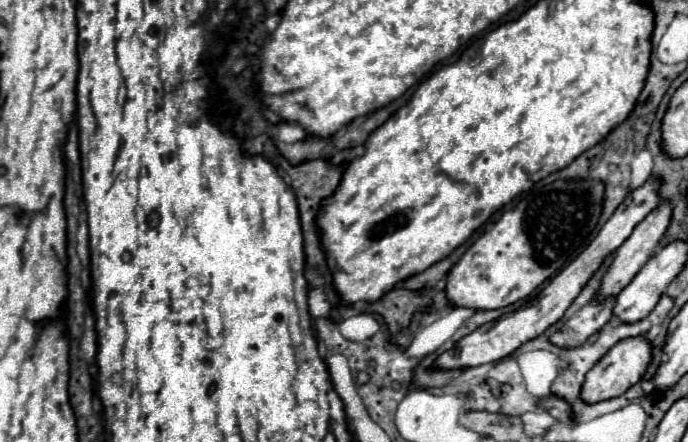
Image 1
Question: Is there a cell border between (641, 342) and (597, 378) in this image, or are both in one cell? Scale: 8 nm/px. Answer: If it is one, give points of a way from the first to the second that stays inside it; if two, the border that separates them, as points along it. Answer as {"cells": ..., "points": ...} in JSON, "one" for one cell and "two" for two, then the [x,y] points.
{"cells":"one","points":[[617,369],[598,379]]}

